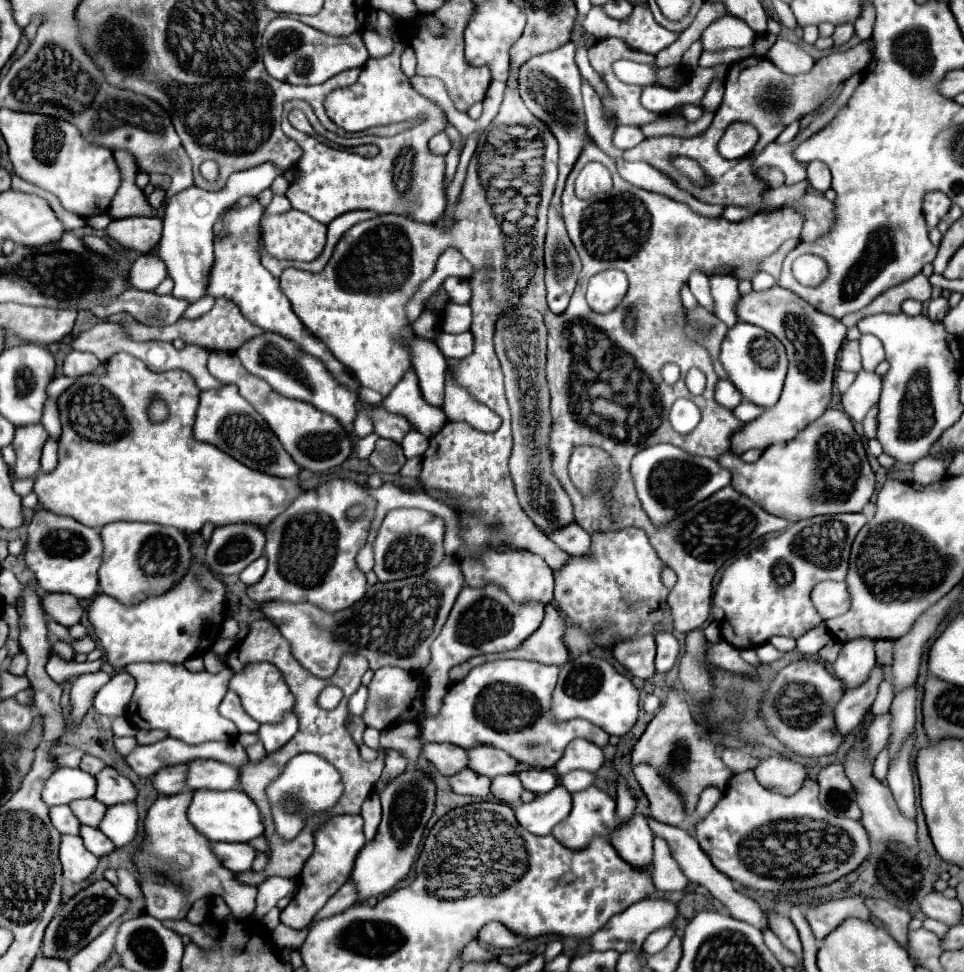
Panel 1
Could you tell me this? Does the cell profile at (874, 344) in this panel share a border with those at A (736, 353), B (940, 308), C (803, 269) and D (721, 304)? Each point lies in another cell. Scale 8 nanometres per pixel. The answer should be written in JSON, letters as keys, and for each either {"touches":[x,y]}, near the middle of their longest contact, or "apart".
{"A":"apart","B":"apart","C":"apart","D":"apart"}

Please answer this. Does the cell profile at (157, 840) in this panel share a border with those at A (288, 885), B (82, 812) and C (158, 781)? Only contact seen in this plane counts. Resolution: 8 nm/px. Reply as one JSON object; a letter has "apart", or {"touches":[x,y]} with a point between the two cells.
{"A":{"touches":[254,908]},"B":"apart","C":{"touches":[174,794]}}

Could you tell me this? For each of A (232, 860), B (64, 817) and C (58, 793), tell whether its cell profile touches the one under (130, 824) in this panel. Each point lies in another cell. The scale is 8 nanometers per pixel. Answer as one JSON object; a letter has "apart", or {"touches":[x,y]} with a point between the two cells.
{"A":"apart","B":"apart","C":"apart"}

